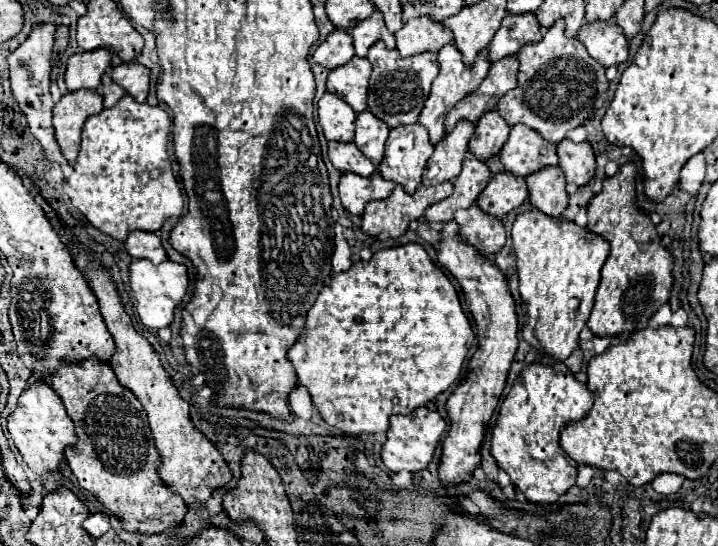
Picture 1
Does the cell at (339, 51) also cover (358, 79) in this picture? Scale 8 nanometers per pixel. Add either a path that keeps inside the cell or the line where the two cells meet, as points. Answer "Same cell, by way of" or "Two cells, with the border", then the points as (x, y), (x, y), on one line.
Two cells, with the border (330, 70), (340, 68), (342, 65), (347, 65), (348, 61), (351, 61), (353, 59), (353, 56), (355, 56)

